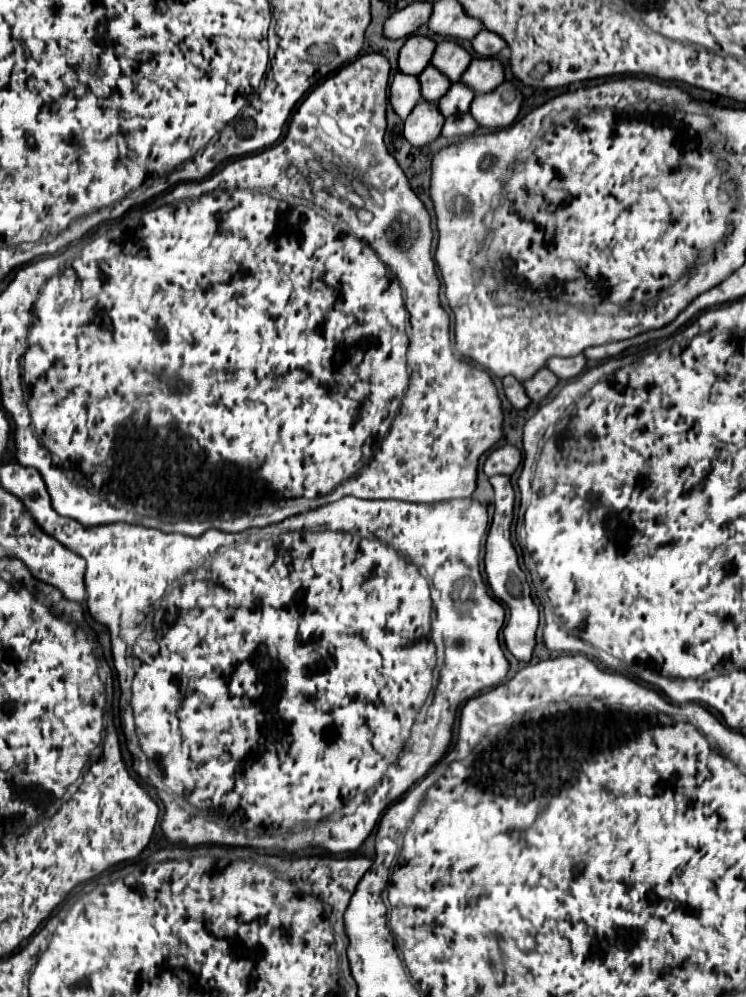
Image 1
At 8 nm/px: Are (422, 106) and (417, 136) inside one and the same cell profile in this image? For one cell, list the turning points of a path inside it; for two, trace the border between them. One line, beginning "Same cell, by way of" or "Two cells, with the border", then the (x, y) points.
Same cell, by way of (421, 122)

